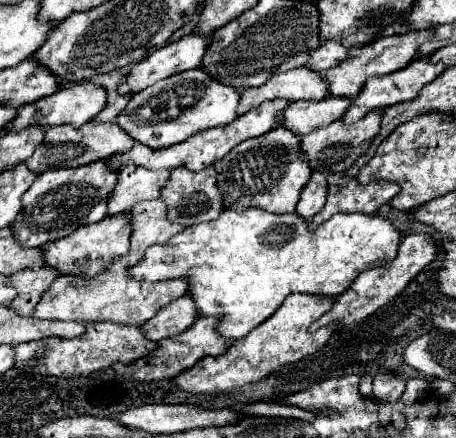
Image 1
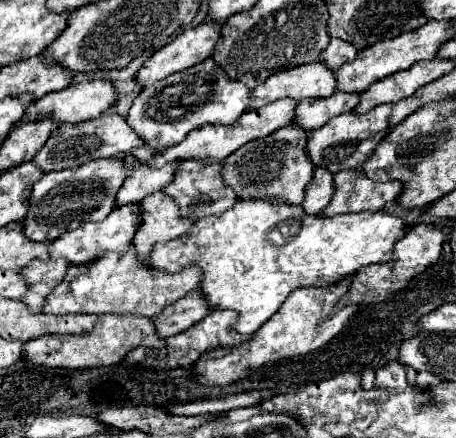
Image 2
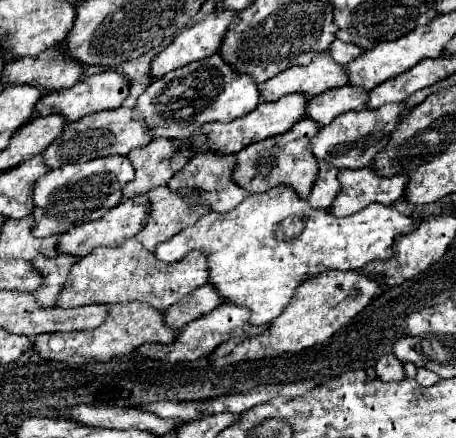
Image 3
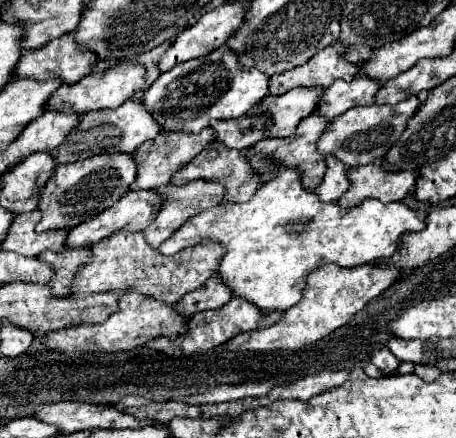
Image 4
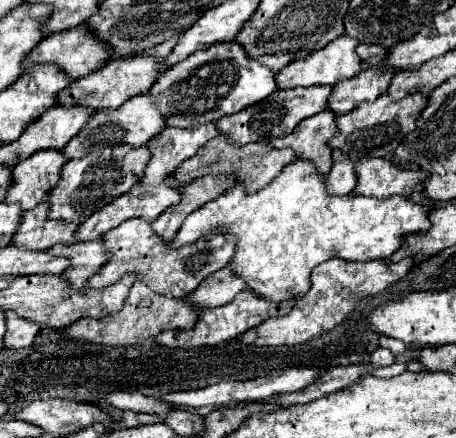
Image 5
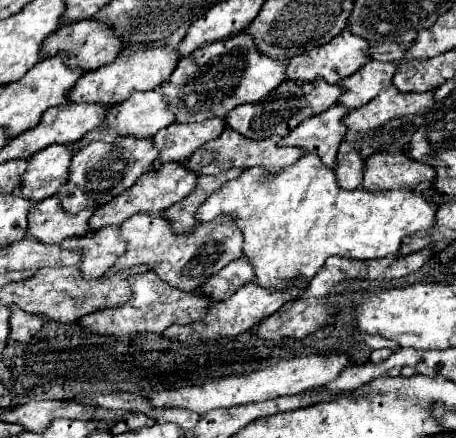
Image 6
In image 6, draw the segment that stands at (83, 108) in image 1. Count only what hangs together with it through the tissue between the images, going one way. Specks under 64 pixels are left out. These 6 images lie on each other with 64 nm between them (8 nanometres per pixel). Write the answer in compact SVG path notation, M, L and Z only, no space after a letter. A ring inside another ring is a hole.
M160 44L160 46L146 46L130 52L128 56L118 56L112 64L106 64L96 70L88 70L80 76L76 86L70 92L72 102L98 102L98 104L108 104L108 102L124 102L132 92L136 90L156 90L160 88L162 82L170 78L178 64L178 48L170 44Z

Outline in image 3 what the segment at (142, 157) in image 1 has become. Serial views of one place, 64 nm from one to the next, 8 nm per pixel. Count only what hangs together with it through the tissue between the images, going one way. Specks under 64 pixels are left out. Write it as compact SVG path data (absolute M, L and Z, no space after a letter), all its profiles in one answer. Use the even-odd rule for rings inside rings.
M290 94L290 96L282 96L276 102L260 102L248 116L240 116L240 118L236 118L232 122L226 122L226 124L224 122L204 124L204 128L200 128L194 134L194 138L200 136L200 134L208 136L202 150L214 150L214 152L220 152L220 154L236 154L242 148L246 148L248 144L254 144L254 142L266 140L270 136L278 136L278 134L288 132L304 116L308 100L310 100L310 96L306 96L306 94Z

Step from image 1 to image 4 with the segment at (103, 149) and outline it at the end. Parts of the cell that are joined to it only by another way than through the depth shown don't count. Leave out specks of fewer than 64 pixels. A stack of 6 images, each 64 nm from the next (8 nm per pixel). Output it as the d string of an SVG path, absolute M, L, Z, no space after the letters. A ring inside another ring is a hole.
M128 100L116 110L94 110L84 114L80 124L68 136L68 140L64 140L64 144L60 144L60 148L56 148L52 156L56 158L58 164L64 164L64 162L84 160L88 156L96 156L100 154L100 148L102 152L134 152L140 144L152 140L158 134L160 134L160 126L152 116L152 112L144 106L144 102Z

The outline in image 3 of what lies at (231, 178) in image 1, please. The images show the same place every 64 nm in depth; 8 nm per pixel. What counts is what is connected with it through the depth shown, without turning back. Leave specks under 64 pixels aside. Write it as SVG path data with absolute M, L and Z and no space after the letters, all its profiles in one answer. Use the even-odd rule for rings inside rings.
M302 118L284 136L272 136L268 140L242 148L236 154L240 164L240 172L236 172L236 180L240 180L240 184L244 184L244 188L248 188L252 194L280 184L290 184L298 196L308 198L312 184L316 182L318 176L318 160L312 154L312 138L318 134L318 130L320 130L318 122L314 122L312 118Z

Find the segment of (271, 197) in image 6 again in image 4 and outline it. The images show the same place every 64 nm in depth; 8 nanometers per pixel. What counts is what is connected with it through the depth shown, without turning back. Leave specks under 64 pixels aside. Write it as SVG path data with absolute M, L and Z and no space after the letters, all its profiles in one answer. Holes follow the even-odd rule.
M282 168L276 180L272 178L268 180L268 184L260 186L248 202L226 202L192 216L186 224L182 224L182 228L178 228L178 232L172 238L168 238L160 246L160 252L170 256L180 252L182 248L196 246L206 238L220 242L226 246L228 252L220 262L218 272L232 286L234 294L244 296L262 310L288 310L302 298L306 278L314 268L330 262L342 266L360 266L374 260L390 258L396 252L398 238L404 232L418 232L424 226L426 222L420 220L418 214L402 202L382 204L374 198L368 198L352 208L342 208L338 202L324 202L314 190L304 188L300 172L296 168Z

